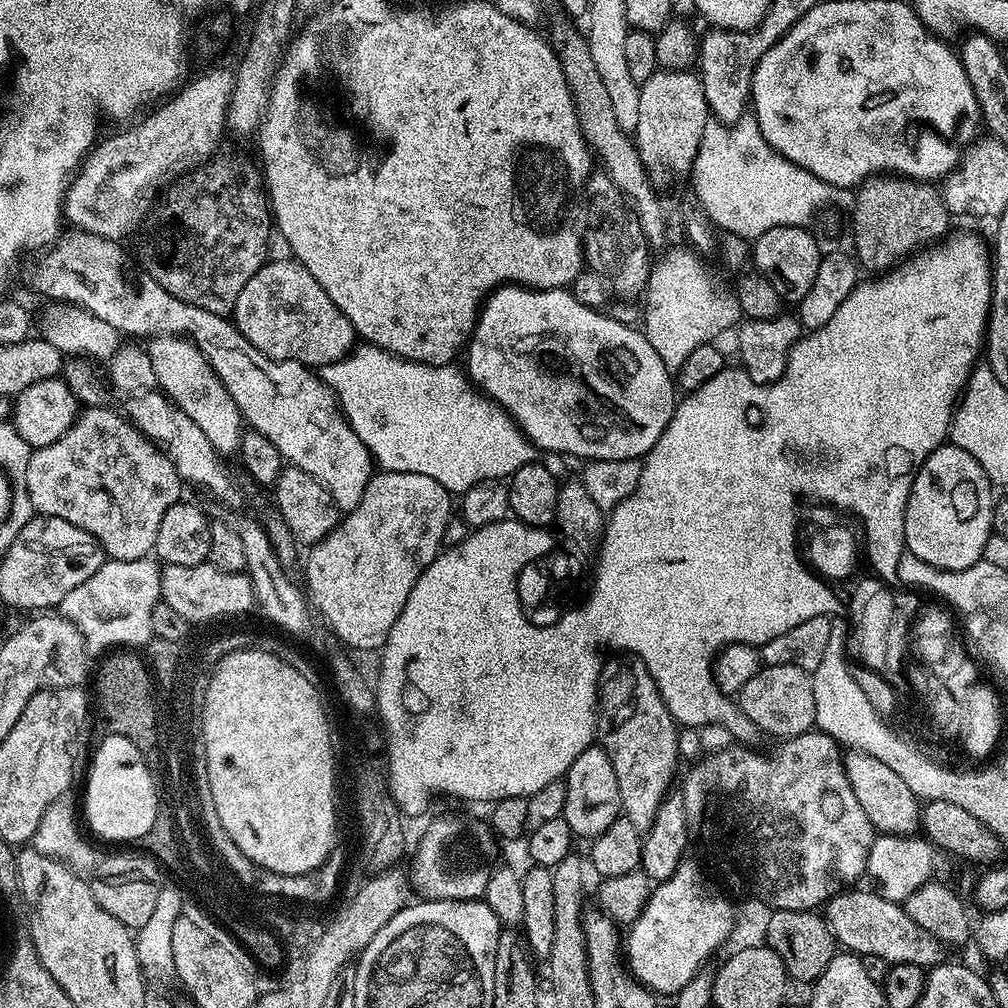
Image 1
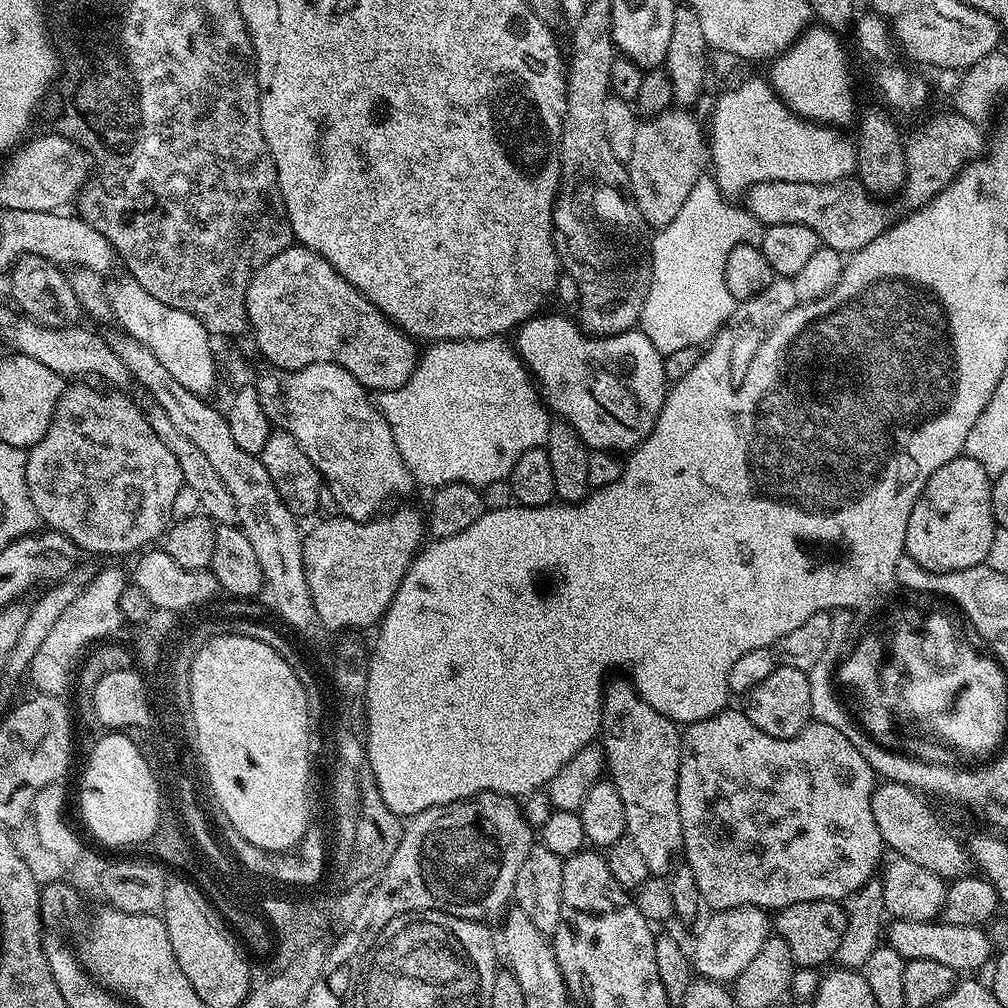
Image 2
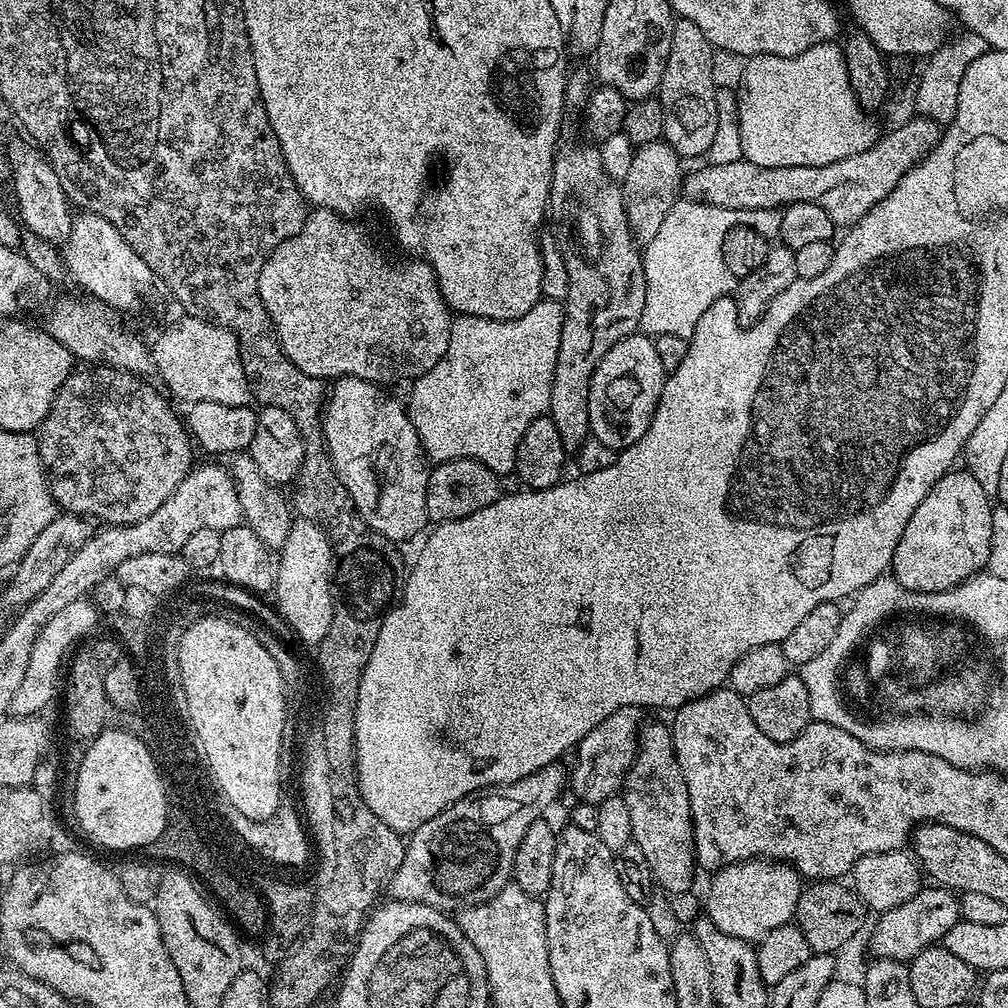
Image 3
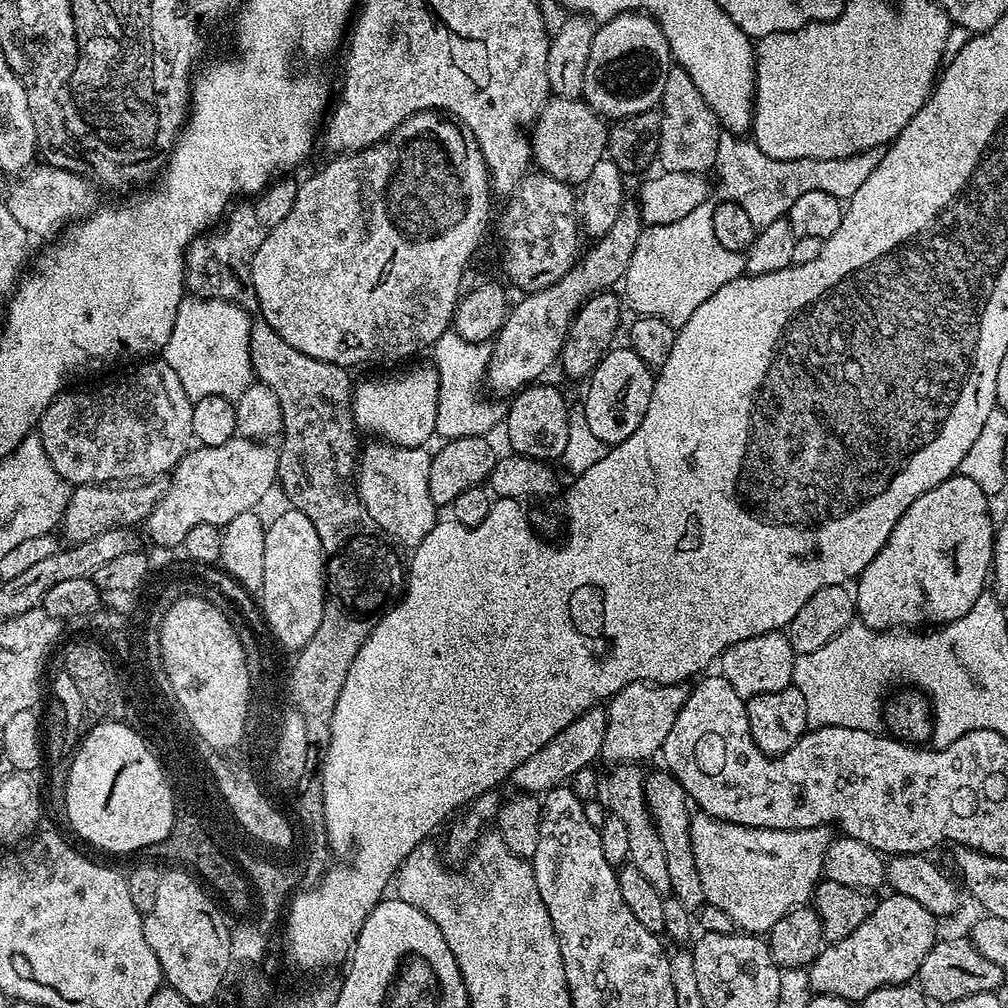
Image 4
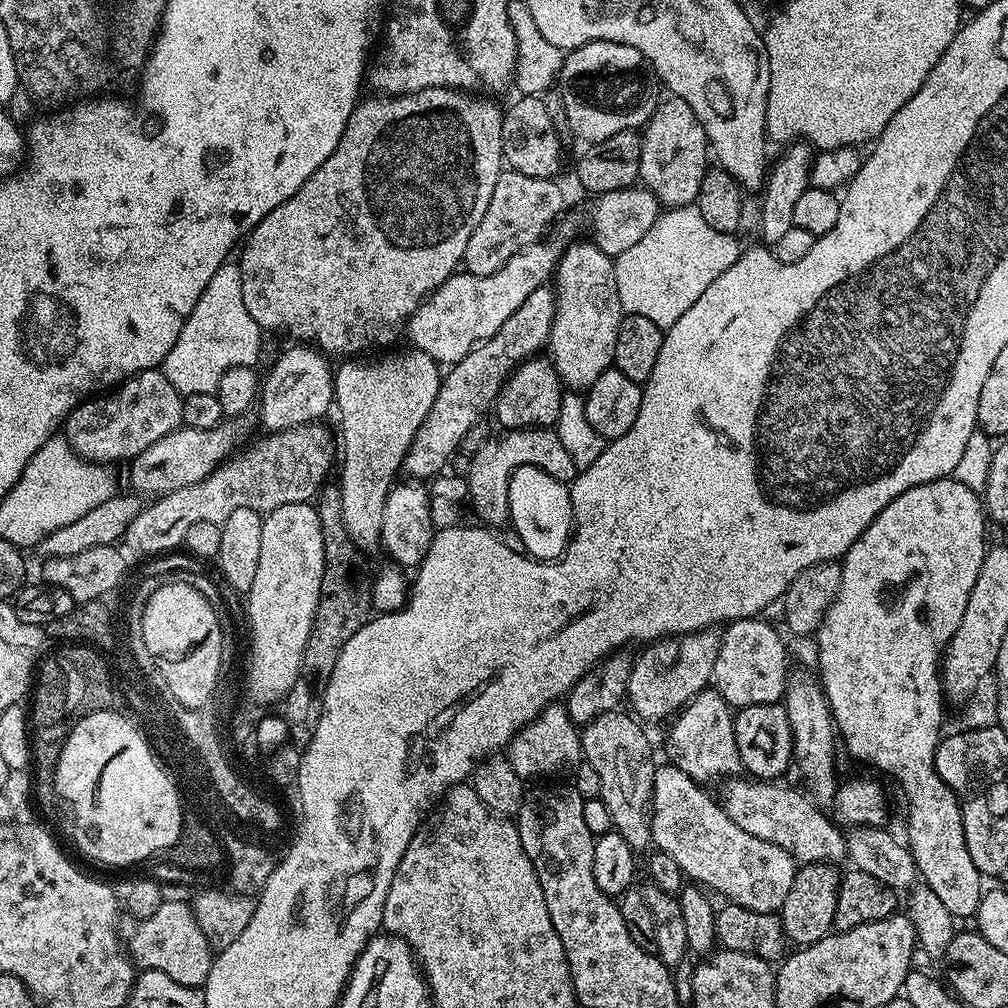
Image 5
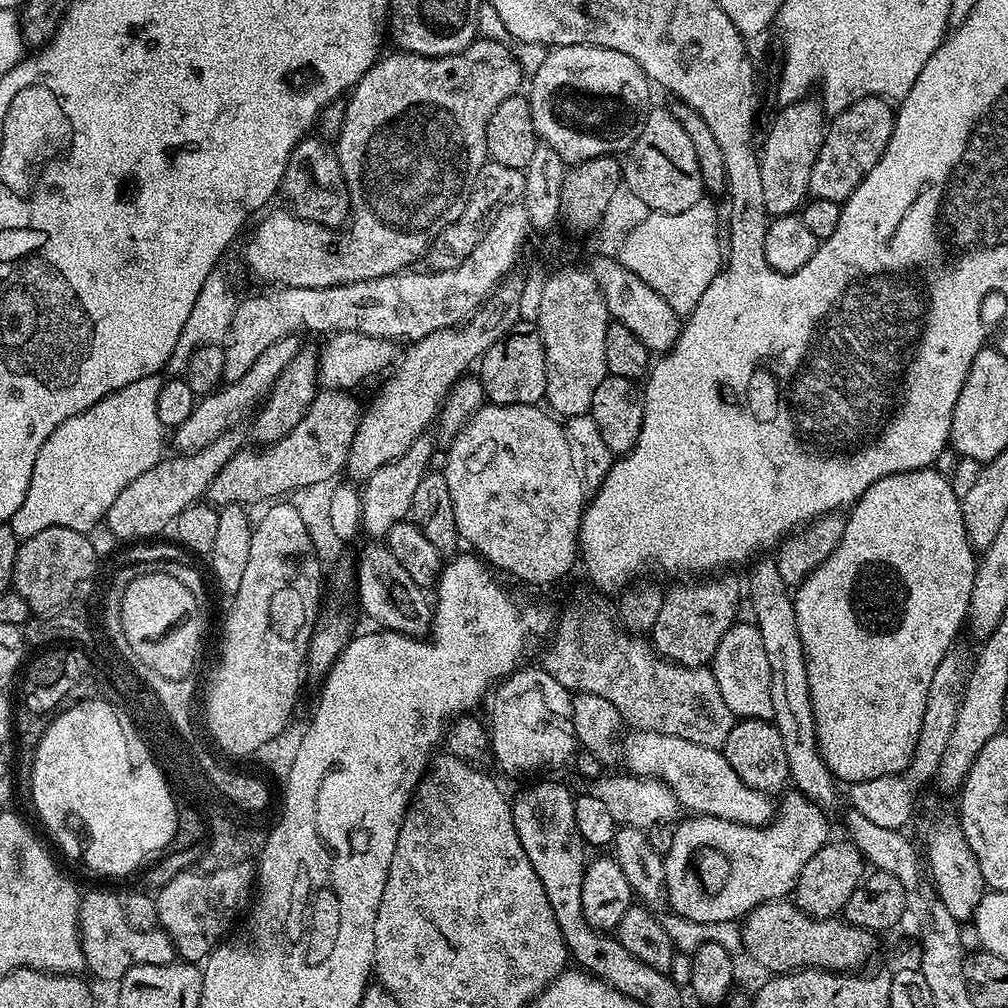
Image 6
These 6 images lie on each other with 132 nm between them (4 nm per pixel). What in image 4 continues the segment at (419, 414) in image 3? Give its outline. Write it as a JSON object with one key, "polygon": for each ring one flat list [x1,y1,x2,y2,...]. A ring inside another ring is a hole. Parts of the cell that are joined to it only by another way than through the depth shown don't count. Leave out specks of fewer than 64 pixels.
{"polygon":[[449,330,442,334,442,338,438,338,438,342,434,345,435,352,434,367,438,374,438,412,435,435,445,441,467,436,487,437,488,431,499,420,501,423,506,416,503,403,495,404,480,393,480,386,482,390,488,374,488,360,492,357,491,347,484,342,462,338,454,330]]}

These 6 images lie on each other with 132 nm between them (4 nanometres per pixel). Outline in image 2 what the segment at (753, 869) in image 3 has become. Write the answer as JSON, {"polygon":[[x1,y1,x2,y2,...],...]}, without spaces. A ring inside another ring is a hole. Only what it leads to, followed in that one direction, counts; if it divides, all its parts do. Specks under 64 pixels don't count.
{"polygon":[[742,906,727,908,725,912,713,911,704,924,696,945,690,948,690,959,697,977,709,981,735,982,750,966,754,954,762,950,762,942,770,935,770,916,765,909]]}

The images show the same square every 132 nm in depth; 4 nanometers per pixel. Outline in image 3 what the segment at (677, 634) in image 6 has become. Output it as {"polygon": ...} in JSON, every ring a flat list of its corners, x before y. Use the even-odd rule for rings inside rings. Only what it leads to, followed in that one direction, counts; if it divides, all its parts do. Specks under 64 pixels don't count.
{"polygon":[[639,708,614,710,606,722,598,722,586,738,576,745,574,757,576,765,570,768,570,792,581,804,601,804,606,798,617,795,624,787,630,766,636,757,636,745,642,727,642,715]]}

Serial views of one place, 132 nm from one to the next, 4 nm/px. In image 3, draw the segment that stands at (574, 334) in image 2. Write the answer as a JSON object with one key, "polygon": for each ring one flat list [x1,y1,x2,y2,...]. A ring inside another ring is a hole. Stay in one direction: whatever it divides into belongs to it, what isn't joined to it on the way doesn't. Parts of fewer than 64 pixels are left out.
{"polygon":[[633,334,617,342,598,362,590,382,590,426,595,440,617,450,638,442,654,418,665,379,662,358,647,335]]}

